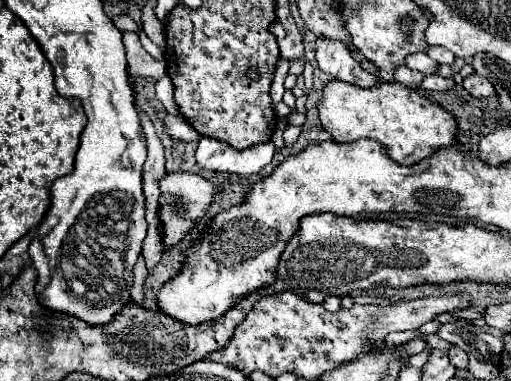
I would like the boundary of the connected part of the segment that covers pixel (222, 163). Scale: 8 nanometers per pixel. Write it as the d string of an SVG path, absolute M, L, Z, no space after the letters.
M202 137L198 143L196 161L200 167L212 171L226 171L248 177L260 173L260 169L272 161L272 155L274 155L272 141L238 151L224 141Z

